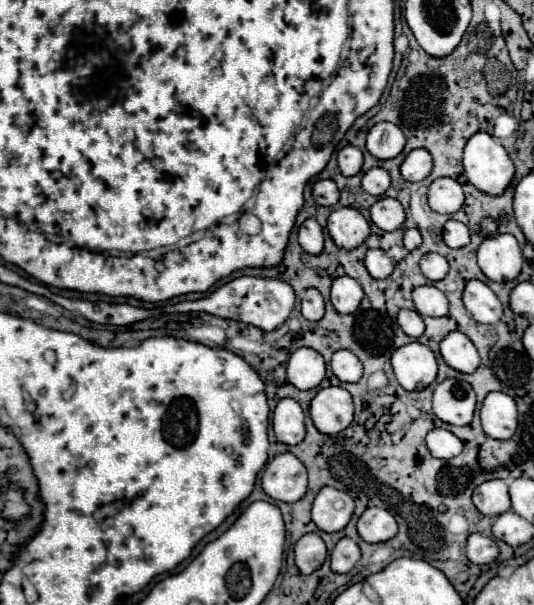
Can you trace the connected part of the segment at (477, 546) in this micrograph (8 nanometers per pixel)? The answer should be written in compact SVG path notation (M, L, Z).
M471 533L467 539L467 557L475 565L489 565L497 559L499 549L495 539L485 537L481 533Z

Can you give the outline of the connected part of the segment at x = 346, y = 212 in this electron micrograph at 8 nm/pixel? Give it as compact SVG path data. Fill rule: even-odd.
M339 207L329 215L327 231L341 249L357 249L369 237L369 223L357 209Z

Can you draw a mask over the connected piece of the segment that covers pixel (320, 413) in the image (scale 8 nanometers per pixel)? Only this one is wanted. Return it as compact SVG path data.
M343 387L321 389L311 401L311 419L315 427L325 435L337 435L353 421L351 393Z

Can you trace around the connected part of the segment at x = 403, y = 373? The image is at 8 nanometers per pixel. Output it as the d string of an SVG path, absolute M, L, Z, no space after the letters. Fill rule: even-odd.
M417 341L399 347L393 353L391 363L397 381L407 391L421 391L429 387L437 377L435 353Z

